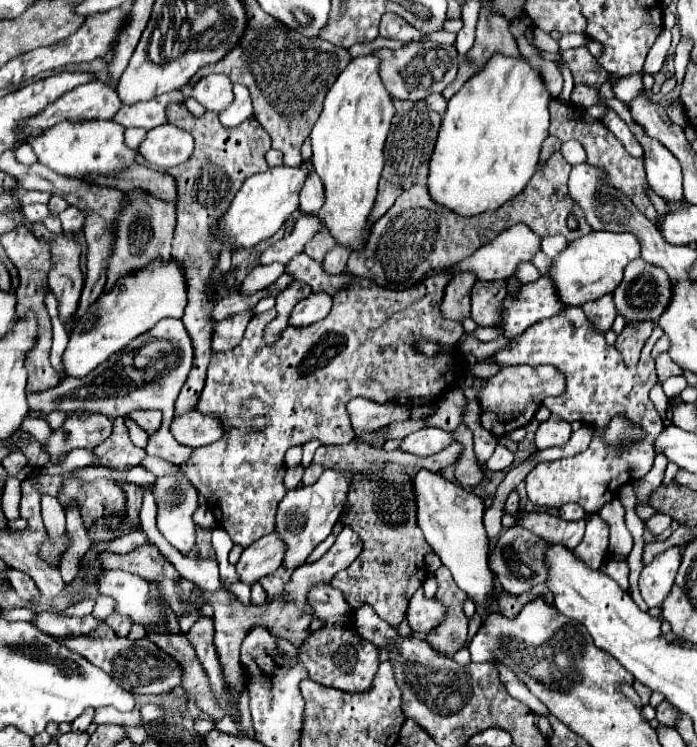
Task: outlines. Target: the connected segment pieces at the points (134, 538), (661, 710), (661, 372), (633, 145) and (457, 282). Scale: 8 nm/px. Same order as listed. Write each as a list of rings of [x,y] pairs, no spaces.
[[[131,531],[129,535],[123,535],[119,539],[107,542],[92,543],[93,549],[99,552],[111,551],[114,553],[129,553],[141,545],[147,543],[147,533],[145,531]]]
[[[663,701],[663,703],[657,707],[657,721],[663,723],[663,725],[675,727],[675,721],[677,721],[677,709],[671,707],[669,701]]]
[[[661,353],[657,359],[657,375],[659,375],[659,381],[665,381],[669,379],[671,375],[681,375],[681,367],[677,363],[673,363],[673,359],[669,357],[669,353]]]
[[[607,107],[607,113],[605,113],[605,117],[603,117],[601,121],[603,121],[603,125],[605,125],[605,127],[607,127],[607,129],[621,141],[621,145],[627,149],[629,155],[633,155],[633,157],[641,157],[641,155],[643,155],[641,145],[633,139],[629,127],[625,125],[625,121],[623,121],[613,109]]]
[[[459,273],[447,283],[445,297],[441,303],[441,315],[445,319],[463,323],[463,319],[471,315],[469,313],[469,293],[475,281],[477,277],[473,277],[473,273]]]

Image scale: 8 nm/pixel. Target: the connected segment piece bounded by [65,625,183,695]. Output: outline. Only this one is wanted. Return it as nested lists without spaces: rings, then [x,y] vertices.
[[[107,625],[101,629],[95,629],[89,635],[67,639],[65,645],[75,653],[81,653],[85,659],[89,659],[93,665],[97,665],[105,673],[109,673],[113,681],[117,681],[117,685],[121,685],[123,689],[129,689],[129,693],[137,693],[137,695],[169,693],[171,689],[179,687],[183,679],[183,667],[173,657],[169,657],[169,653],[153,645],[153,641],[149,639],[133,641],[129,637],[119,637]]]

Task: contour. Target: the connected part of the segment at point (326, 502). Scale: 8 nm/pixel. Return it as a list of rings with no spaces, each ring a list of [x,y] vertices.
[[[327,469],[317,483],[309,485],[309,487],[297,487],[287,491],[287,495],[283,497],[283,501],[279,503],[279,511],[277,511],[277,535],[287,543],[287,553],[285,553],[285,567],[299,567],[307,561],[307,557],[311,555],[311,551],[333,531],[335,521],[339,519],[345,503],[347,503],[347,493],[349,487],[353,485],[357,473],[353,471],[337,471],[337,469]]]

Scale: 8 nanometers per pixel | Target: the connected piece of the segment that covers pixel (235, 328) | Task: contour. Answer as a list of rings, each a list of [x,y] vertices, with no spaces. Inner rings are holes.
[[[245,311],[245,313],[239,313],[239,315],[233,315],[221,323],[215,325],[215,333],[213,333],[213,351],[229,351],[233,349],[241,339],[243,339],[243,333],[245,333],[245,327],[251,319],[251,311]]]

